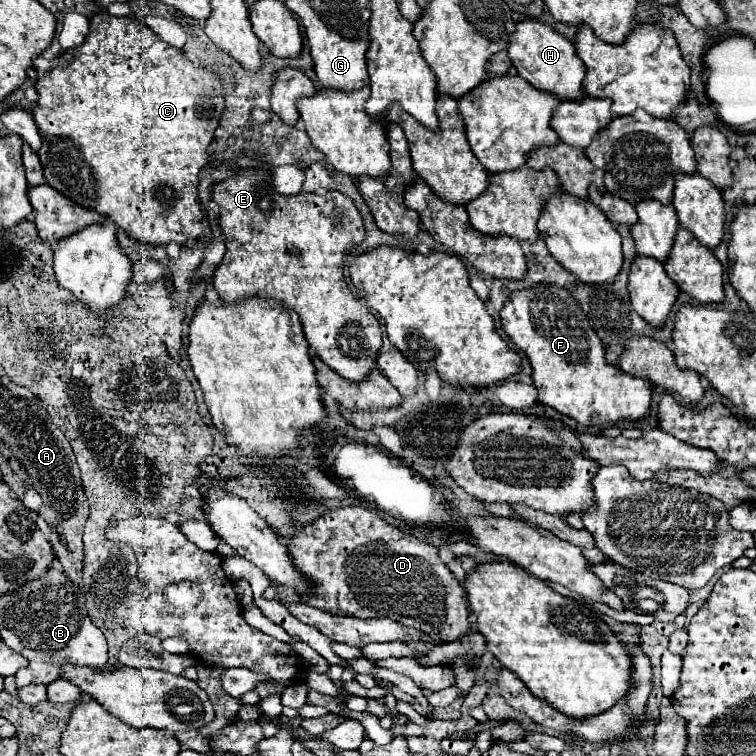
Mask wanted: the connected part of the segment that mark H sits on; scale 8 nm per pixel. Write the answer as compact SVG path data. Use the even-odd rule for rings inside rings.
M523 20L517 22L517 30L509 42L507 54L517 68L519 76L525 78L535 88L557 96L559 100L569 102L581 102L585 98L583 92L583 78L585 78L585 66L581 58L575 52L573 42L557 34L551 26L537 22L537 20Z

